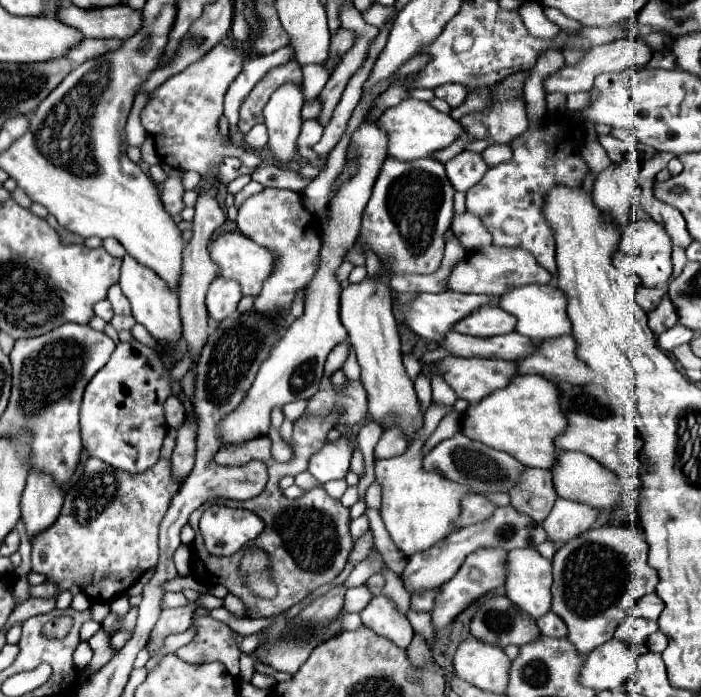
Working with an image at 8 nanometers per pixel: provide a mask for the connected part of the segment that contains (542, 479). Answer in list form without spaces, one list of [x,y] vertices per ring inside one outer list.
[[[527,468],[515,488],[509,490],[509,496],[511,506],[541,524],[551,512],[555,500],[559,498],[553,486],[553,472],[541,468]]]

